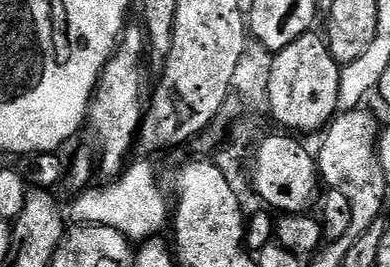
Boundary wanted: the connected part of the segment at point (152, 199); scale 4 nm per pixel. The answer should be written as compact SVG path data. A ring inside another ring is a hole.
M148 163L129 164L125 171L111 183L106 186L96 188L96 185L84 189L78 199L73 203L68 217L74 221L75 226L96 225L98 227L108 227L110 230L125 235L130 241L143 241L155 238L158 231L165 225L167 226L170 217L170 203L167 203L164 197L164 191L160 187L155 169Z

